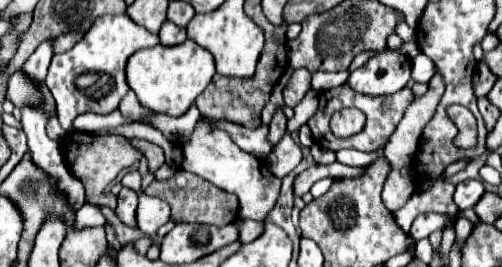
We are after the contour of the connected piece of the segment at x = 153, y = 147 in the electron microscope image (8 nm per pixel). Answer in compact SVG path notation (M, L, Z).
M133 140L133 146L143 152L143 156L147 158L147 164L149 164L151 172L155 172L155 168L161 166L161 148L157 144L151 144L147 140Z

